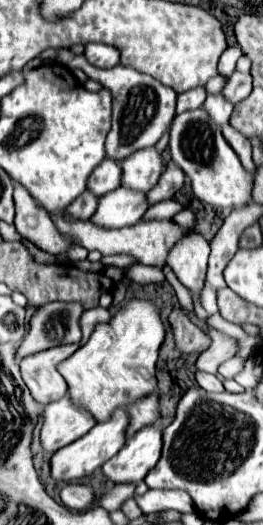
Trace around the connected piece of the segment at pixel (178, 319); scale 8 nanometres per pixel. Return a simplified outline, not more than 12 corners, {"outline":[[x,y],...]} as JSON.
{"outline":[[172,310],[168,324],[182,354],[210,348],[208,334],[184,310]]}

